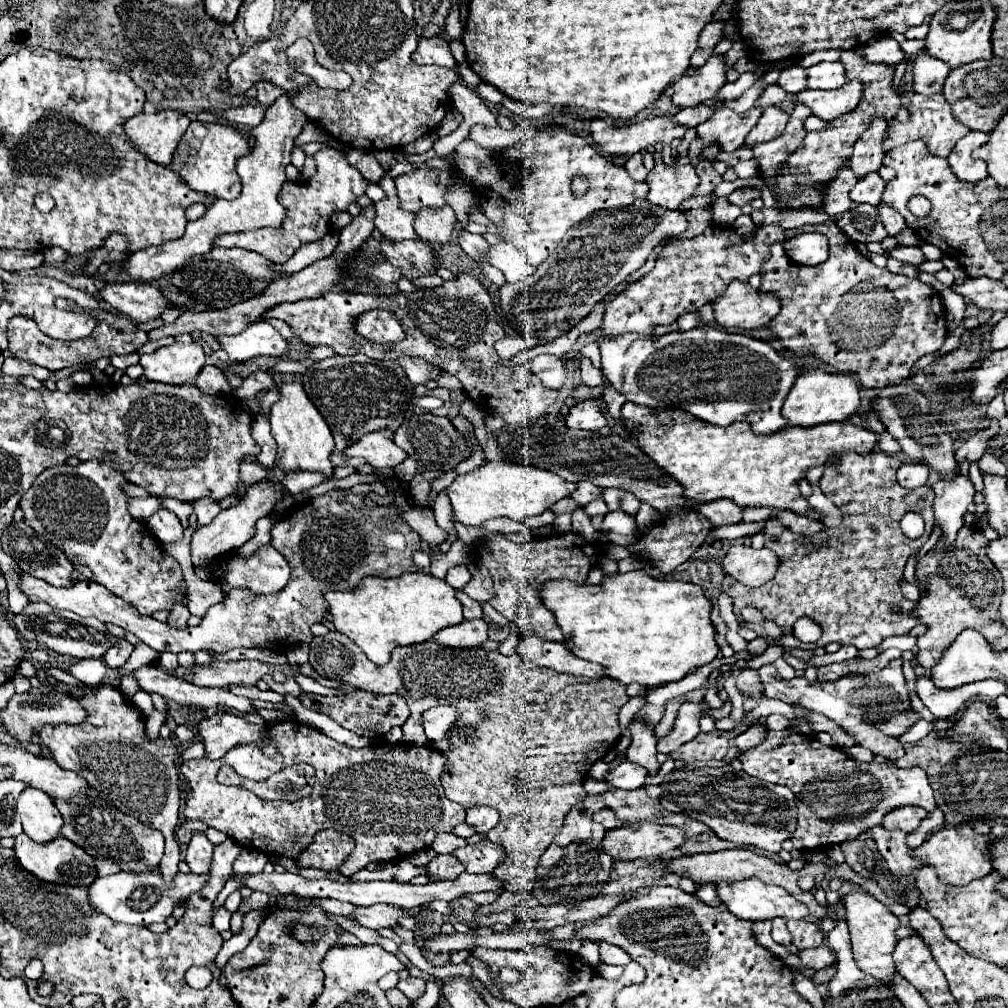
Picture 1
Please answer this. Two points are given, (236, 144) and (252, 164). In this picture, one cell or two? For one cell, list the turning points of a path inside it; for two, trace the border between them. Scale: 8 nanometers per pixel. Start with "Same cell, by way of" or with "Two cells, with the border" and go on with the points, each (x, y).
Two cells, with the border (216, 198), (233, 200), (241, 194), (242, 184), (236, 170), (236, 164), (240, 158), (250, 153), (250, 142)

